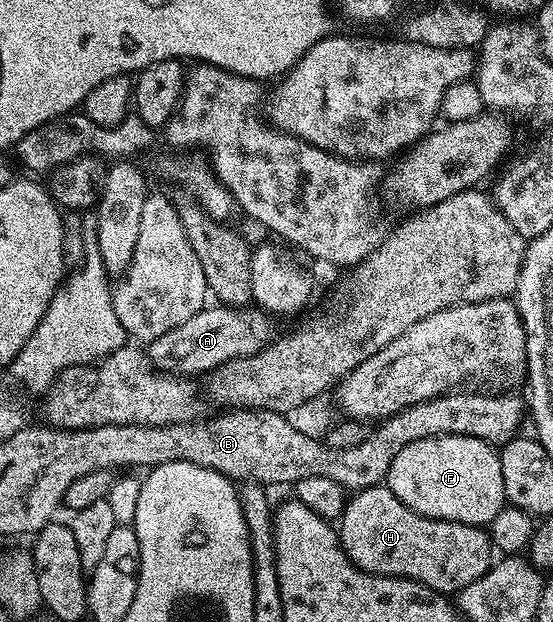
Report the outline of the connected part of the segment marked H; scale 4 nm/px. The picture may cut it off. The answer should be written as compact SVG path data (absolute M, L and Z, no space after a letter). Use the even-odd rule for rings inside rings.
M385 485L353 492L336 530L346 556L361 571L411 579L443 593L457 593L479 579L490 570L496 555L489 530L424 517L404 505Z

